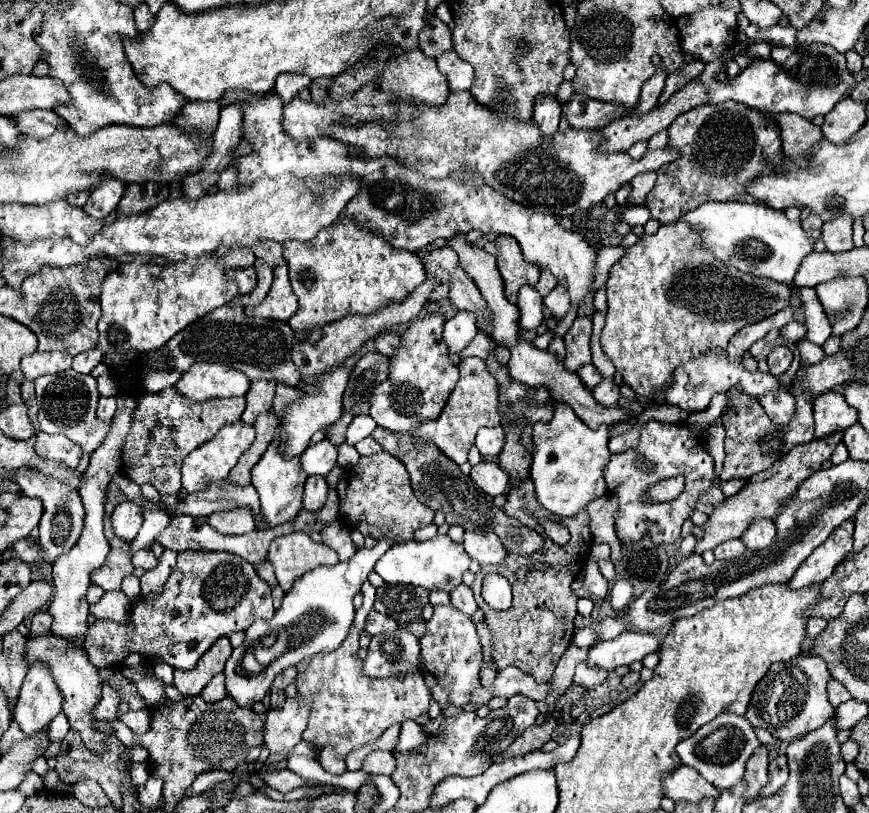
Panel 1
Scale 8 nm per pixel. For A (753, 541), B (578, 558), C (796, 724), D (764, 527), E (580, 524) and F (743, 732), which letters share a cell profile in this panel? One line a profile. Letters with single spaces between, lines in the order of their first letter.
A D
B E
C
F

